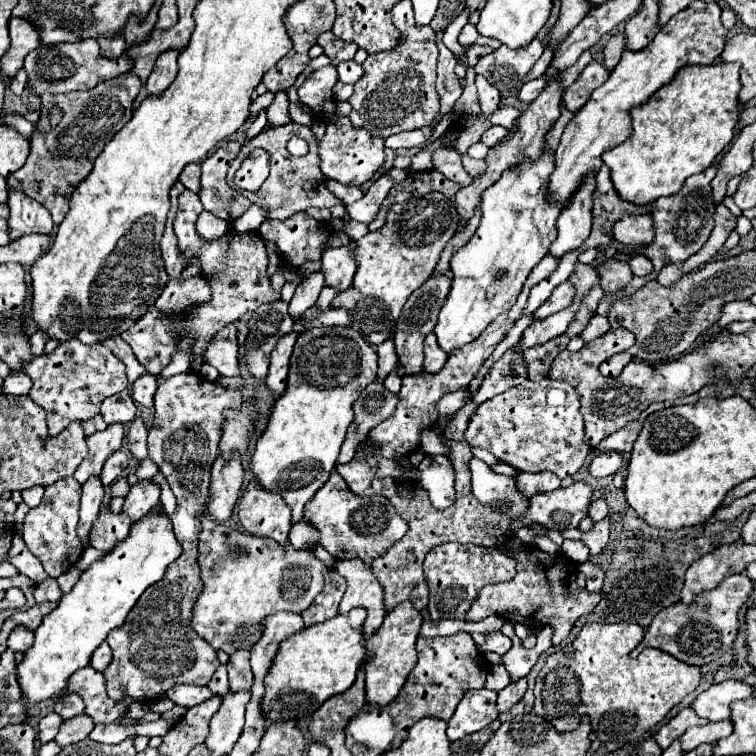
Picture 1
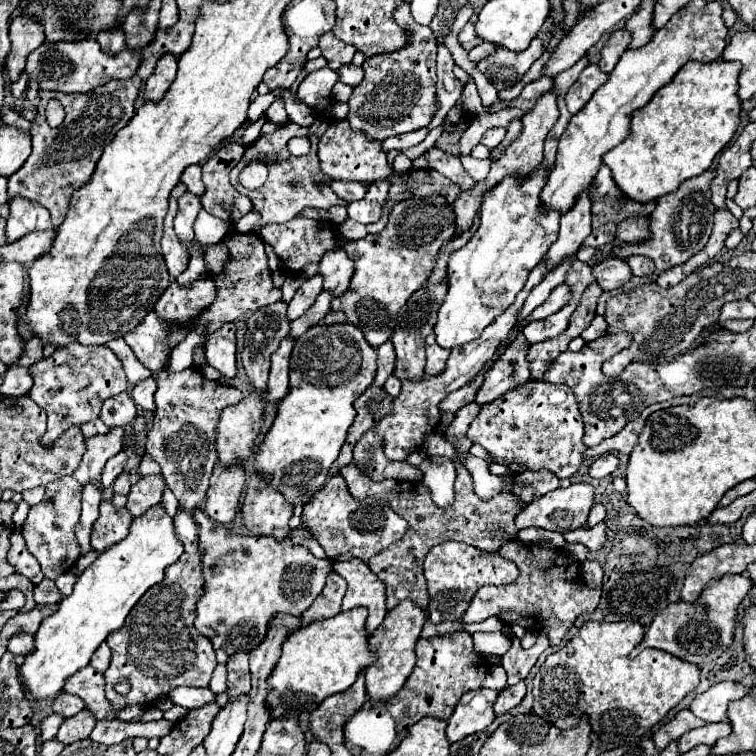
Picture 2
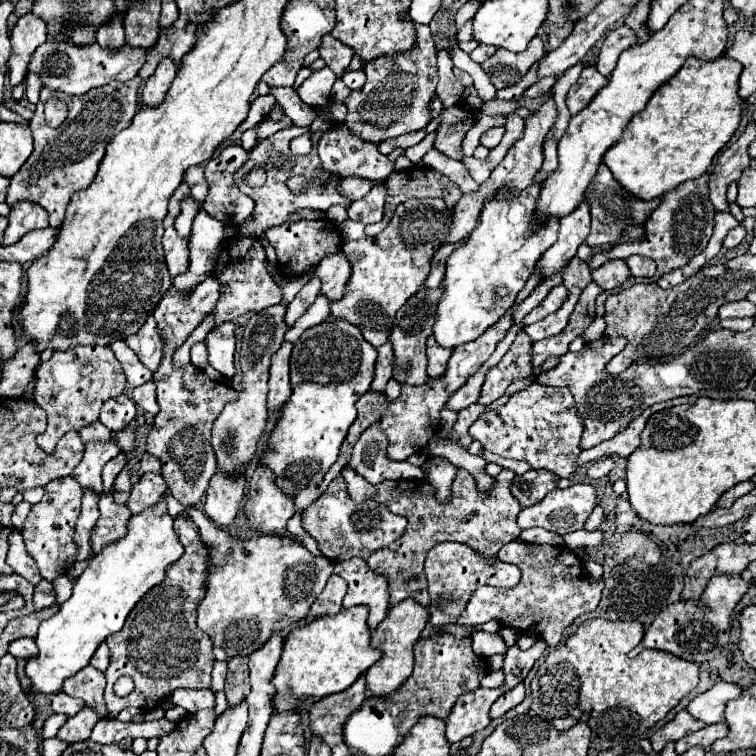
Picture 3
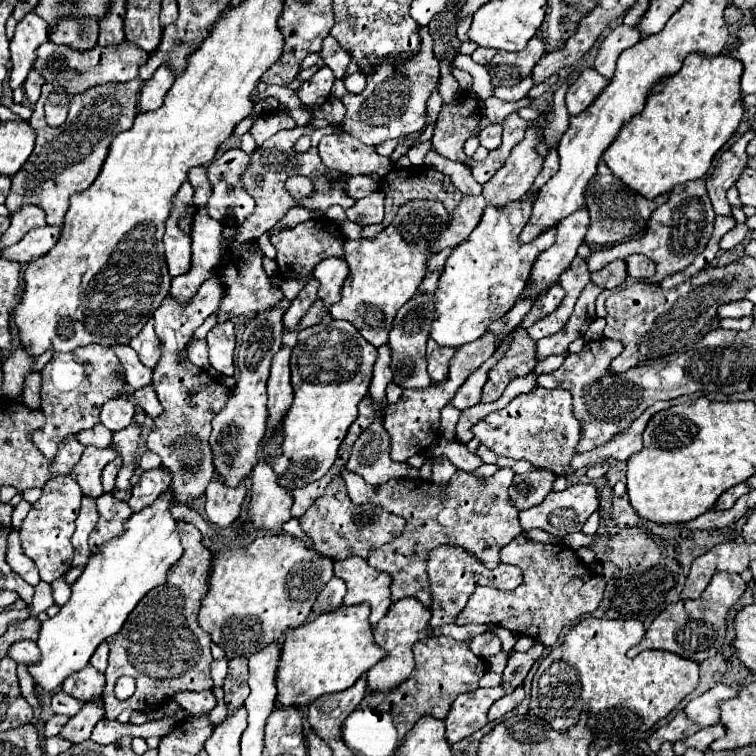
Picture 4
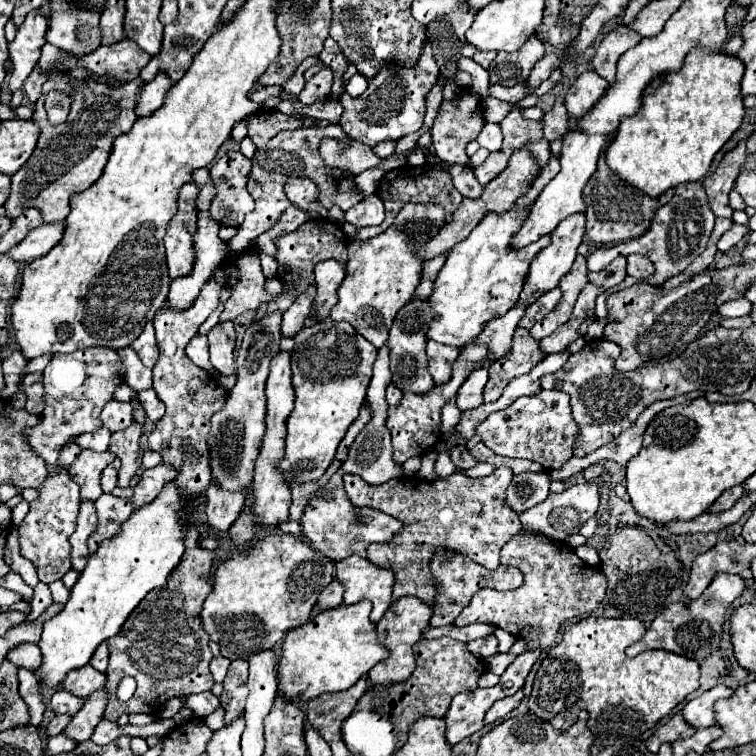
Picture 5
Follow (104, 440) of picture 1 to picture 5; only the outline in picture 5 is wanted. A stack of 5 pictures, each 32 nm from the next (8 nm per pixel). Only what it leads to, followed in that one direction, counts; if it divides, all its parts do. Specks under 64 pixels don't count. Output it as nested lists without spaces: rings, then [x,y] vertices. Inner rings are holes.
[[[82,450],[80,458],[72,464],[68,472],[80,486],[80,496],[86,500],[96,500],[102,496],[102,488],[100,488],[100,474],[102,470],[114,460],[116,456],[108,450],[104,452],[96,452],[96,450]]]

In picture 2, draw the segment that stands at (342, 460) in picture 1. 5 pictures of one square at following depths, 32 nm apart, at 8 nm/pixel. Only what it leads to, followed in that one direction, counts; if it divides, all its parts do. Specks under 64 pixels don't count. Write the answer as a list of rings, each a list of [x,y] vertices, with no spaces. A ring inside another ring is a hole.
[[[372,384],[372,386],[368,386],[364,390],[364,394],[354,404],[356,420],[352,422],[352,428],[348,428],[346,442],[344,442],[344,446],[340,450],[340,456],[336,458],[336,464],[332,466],[330,476],[338,474],[338,468],[352,462],[352,450],[354,450],[356,442],[360,440],[360,436],[364,436],[364,432],[368,432],[384,416],[388,416],[388,412],[392,412],[392,404],[394,404],[394,398],[388,396],[388,392],[384,392],[384,388]]]

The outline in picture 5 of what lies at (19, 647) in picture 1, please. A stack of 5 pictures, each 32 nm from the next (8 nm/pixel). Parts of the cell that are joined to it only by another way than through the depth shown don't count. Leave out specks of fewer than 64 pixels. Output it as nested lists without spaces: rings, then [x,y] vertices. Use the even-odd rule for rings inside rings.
[[[18,644],[16,648],[12,648],[12,652],[8,652],[8,660],[14,662],[16,666],[24,666],[24,668],[32,670],[32,668],[40,666],[42,654],[36,644]]]

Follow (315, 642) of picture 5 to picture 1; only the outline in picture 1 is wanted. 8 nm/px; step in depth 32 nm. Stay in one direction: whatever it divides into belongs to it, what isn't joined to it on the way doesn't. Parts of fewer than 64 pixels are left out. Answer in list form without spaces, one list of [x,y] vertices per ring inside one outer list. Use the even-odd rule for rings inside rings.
[[[352,608],[348,614],[338,614],[322,624],[304,628],[300,634],[280,644],[276,660],[264,678],[266,692],[260,700],[260,710],[268,724],[294,720],[298,728],[308,734],[312,712],[316,712],[328,698],[342,694],[352,686],[358,668],[366,660],[362,638],[364,618],[364,608]]]

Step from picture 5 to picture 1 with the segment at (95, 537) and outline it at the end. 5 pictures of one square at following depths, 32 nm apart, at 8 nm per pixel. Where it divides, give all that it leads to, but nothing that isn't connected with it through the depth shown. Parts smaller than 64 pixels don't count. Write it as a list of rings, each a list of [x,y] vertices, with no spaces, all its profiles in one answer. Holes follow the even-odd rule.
[[[102,506],[102,512],[90,530],[90,546],[108,552],[128,536],[130,526],[132,522],[128,516],[110,514],[108,506]]]

